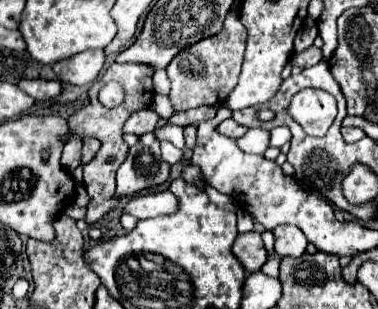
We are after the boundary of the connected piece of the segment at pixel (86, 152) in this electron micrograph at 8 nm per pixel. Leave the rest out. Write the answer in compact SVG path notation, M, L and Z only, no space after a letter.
M84 138L82 142L84 142L84 144L82 144L82 164L80 164L80 166L76 168L76 172L74 172L74 176L76 176L74 180L76 180L76 182L80 182L80 178L78 178L78 176L80 176L80 172L82 172L82 166L84 166L84 164L88 164L88 162L96 156L96 152L98 152L98 148L100 148L100 142L98 142L98 140Z

